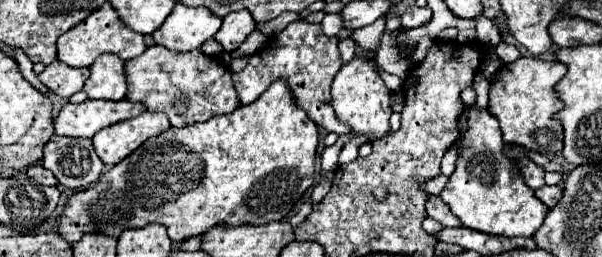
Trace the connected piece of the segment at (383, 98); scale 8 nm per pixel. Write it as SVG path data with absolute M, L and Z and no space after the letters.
M354 57L352 61L344 63L342 69L338 71L338 75L334 77L332 83L332 107L338 115L340 121L344 121L346 125L352 127L354 133L366 133L372 139L380 139L388 133L390 125L388 119L392 115L390 109L390 91L384 85L376 61L372 57Z

